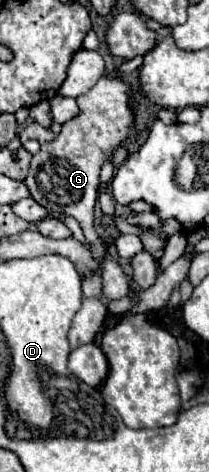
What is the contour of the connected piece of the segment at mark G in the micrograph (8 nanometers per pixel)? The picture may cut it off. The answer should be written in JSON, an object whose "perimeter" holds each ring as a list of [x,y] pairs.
{"perimeter":[[[101,77],[93,89],[77,97],[81,115],[63,123],[61,133],[55,141],[43,143],[41,151],[33,155],[31,169],[25,179],[31,197],[45,207],[49,213],[65,213],[79,221],[89,249],[93,255],[101,255],[101,277],[103,277],[103,297],[105,299],[123,299],[129,293],[127,275],[121,271],[117,261],[109,251],[101,251],[101,239],[95,233],[93,225],[93,207],[99,191],[99,171],[105,159],[111,157],[113,149],[121,145],[133,129],[133,113],[129,109],[129,87],[119,77],[109,79]]]}

